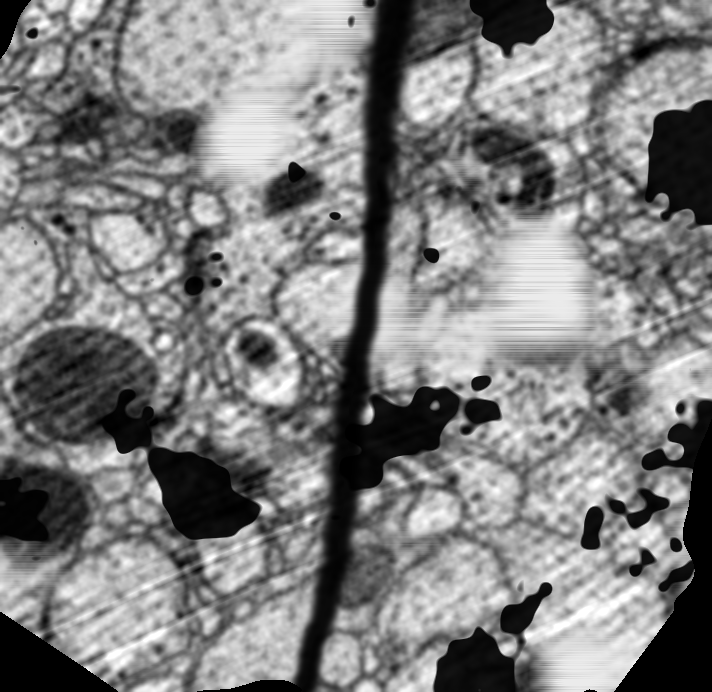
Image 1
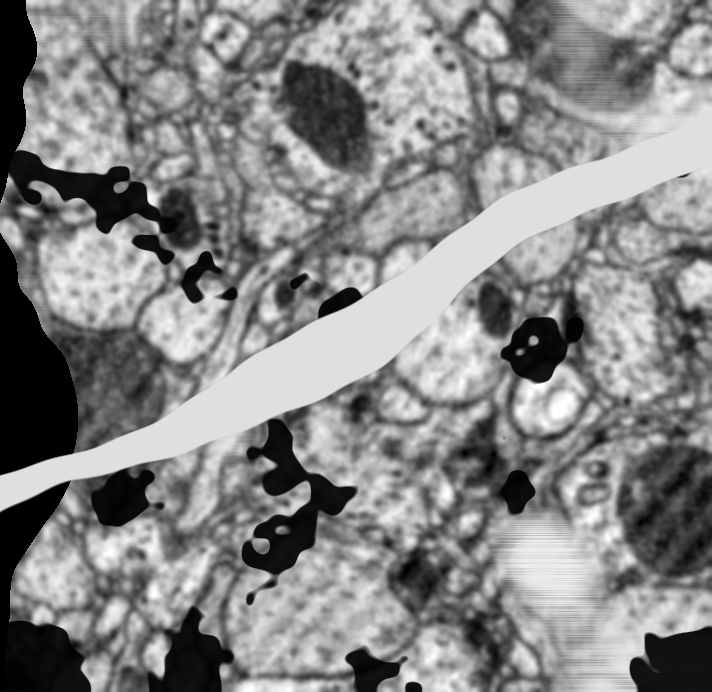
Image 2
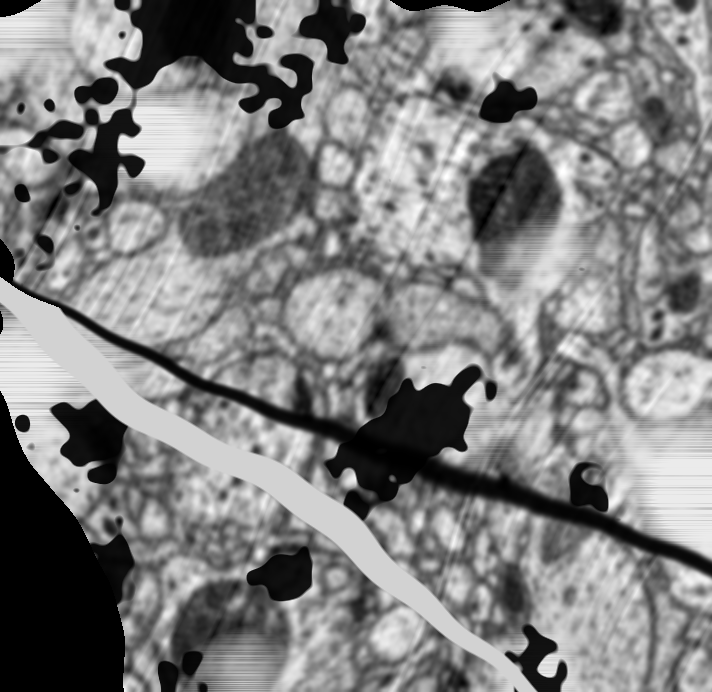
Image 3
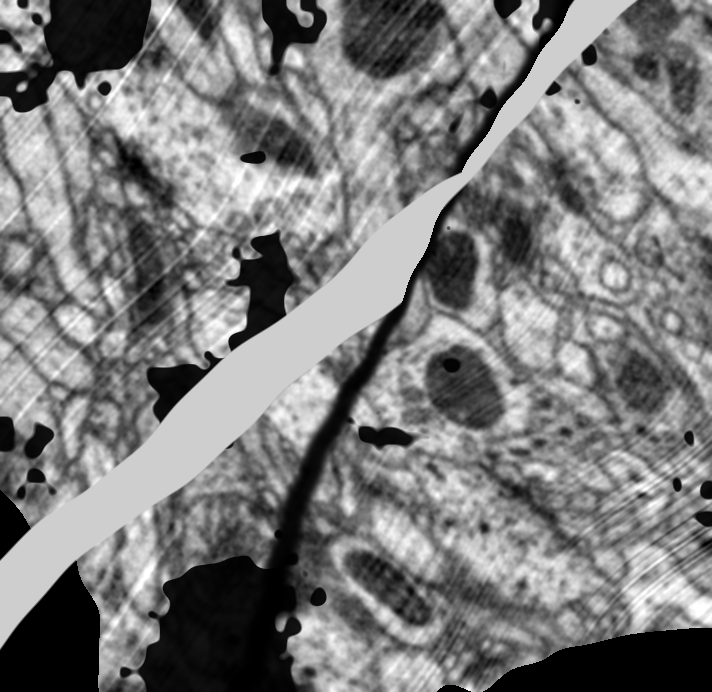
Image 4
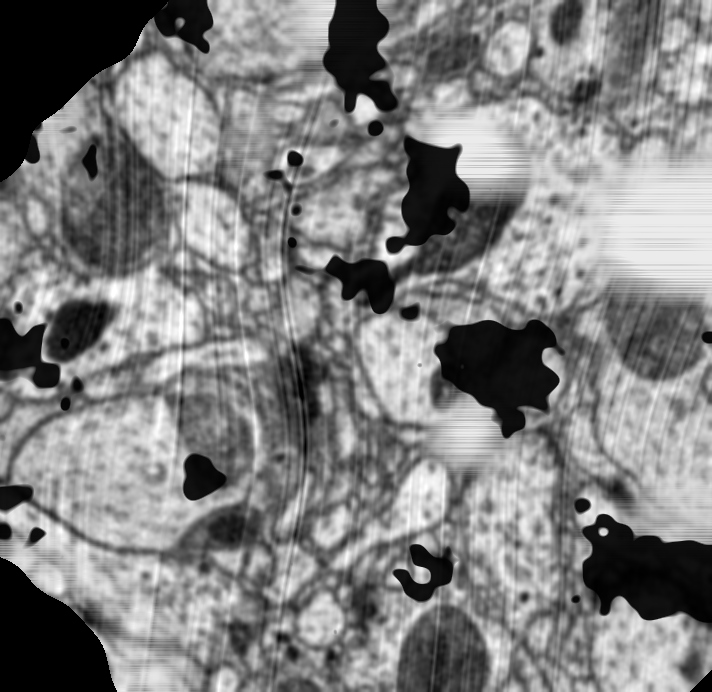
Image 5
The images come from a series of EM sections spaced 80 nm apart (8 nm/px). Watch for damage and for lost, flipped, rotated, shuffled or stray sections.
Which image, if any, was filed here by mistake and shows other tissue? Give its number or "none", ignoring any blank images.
4

